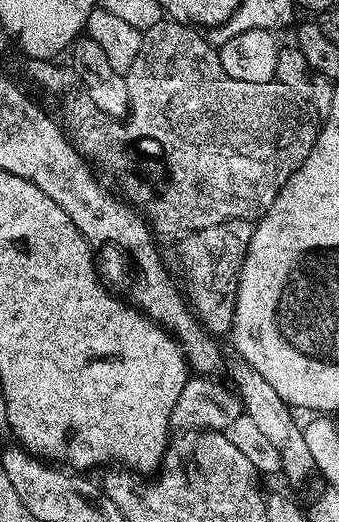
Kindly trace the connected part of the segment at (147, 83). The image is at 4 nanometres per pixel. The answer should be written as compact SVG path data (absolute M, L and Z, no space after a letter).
M170 18L159 20L157 26L145 29L145 39L137 51L136 61L126 72L131 103L125 117L127 125L116 122L97 110L97 106L93 106L93 98L89 98L87 88L74 68L62 68L59 62L50 60L36 60L30 66L35 75L36 86L55 99L55 104L63 115L62 127L84 157L92 161L104 160L111 166L118 166L125 158L125 150L121 148L121 144L131 144L141 136L153 138L153 142L173 142L173 154L189 154L189 170L187 162L177 160L181 156L173 156L173 170L179 170L179 178L175 180L173 190L173 208L148 210L145 213L150 227L160 237L182 238L189 232L200 232L209 226L217 226L230 220L258 221L260 216L267 213L269 206L273 206L277 194L287 185L301 162L309 158L309 150L313 150L319 137L320 121L315 121L315 116L303 97L306 95L300 89L285 86L277 79L241 82L237 78L229 78L229 74L225 74L221 66L219 48L202 31Z

